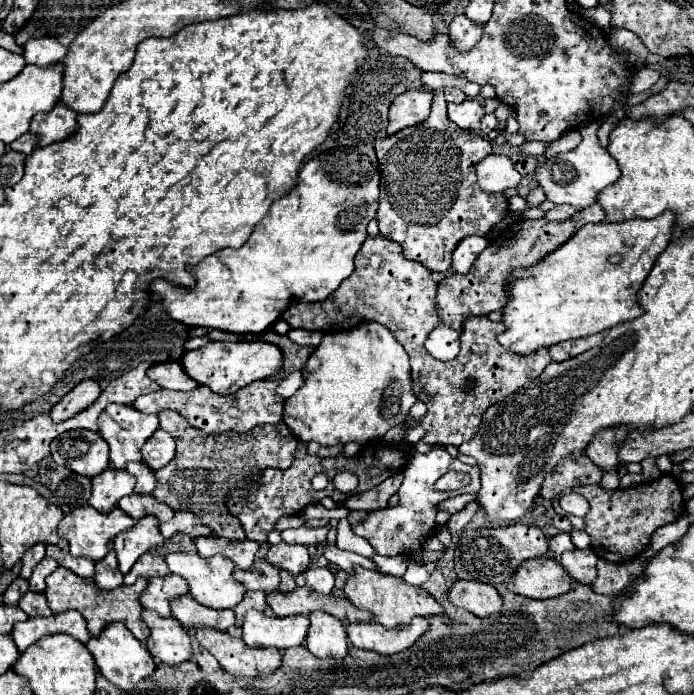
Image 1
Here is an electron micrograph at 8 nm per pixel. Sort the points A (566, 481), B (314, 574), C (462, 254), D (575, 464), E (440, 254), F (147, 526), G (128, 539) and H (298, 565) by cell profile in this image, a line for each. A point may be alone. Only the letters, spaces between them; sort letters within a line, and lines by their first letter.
A D
B
C
E
F G
H

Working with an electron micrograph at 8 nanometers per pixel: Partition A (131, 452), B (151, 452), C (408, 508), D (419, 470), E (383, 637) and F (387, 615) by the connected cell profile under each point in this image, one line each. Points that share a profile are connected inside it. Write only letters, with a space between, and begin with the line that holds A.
A
B
C D
E
F

